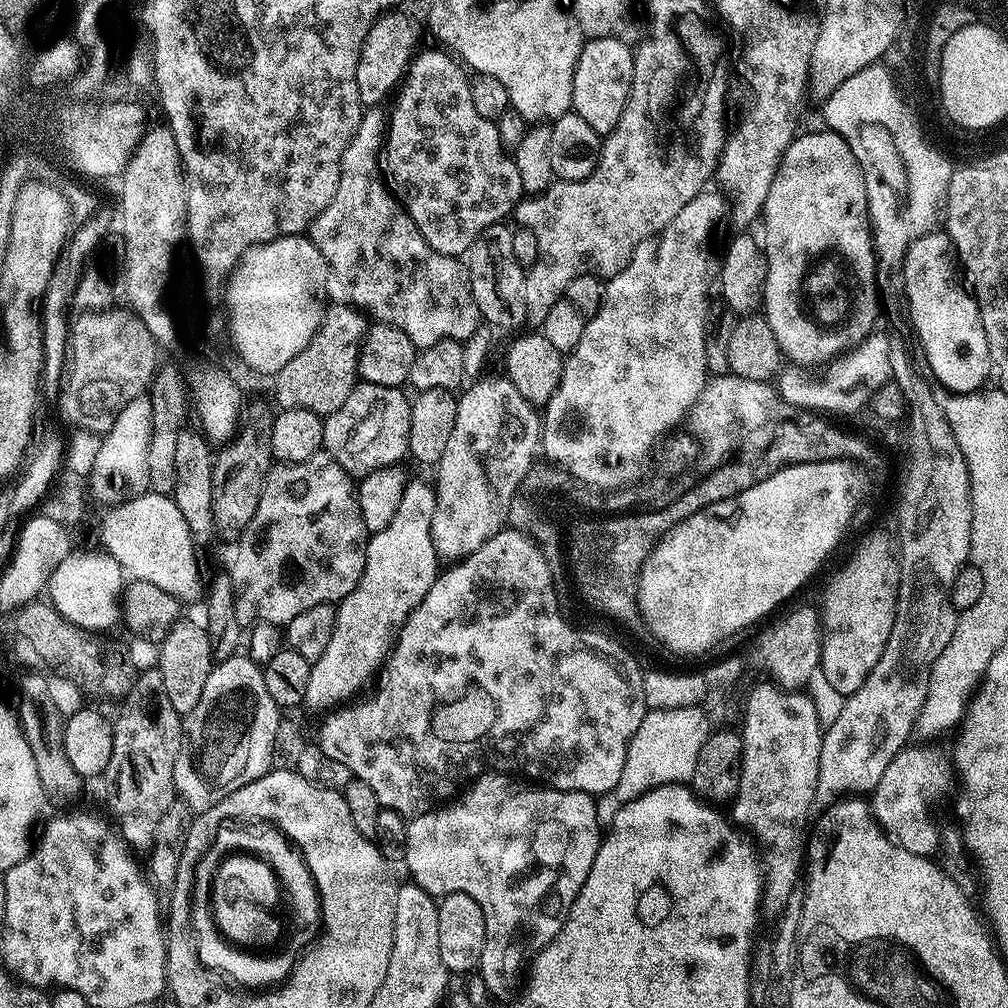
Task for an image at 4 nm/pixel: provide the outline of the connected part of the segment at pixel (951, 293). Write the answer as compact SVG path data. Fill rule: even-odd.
M947 231L927 232L908 247L904 255L903 278L904 292L908 295L906 309L910 323L915 329L915 335L923 348L923 359L926 361L927 369L932 374L934 372L941 379L939 381L952 392L966 393L983 389L985 387L984 379L989 379L992 371L990 346L986 342L986 330L982 326L976 297L962 283L962 276L958 271L956 246L948 237Z

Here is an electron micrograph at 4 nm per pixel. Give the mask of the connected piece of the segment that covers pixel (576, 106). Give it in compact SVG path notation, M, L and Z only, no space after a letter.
M618 38L585 39L578 66L574 70L572 111L578 113L588 125L594 126L596 132L612 132L614 126L618 126L618 118L622 118L622 110L626 106L632 85L633 55L633 49L618 42Z

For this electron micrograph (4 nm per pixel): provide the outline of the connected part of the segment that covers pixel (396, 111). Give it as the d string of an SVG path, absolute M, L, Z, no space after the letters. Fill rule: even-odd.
M417 51L413 55L411 64L408 65L407 72L404 73L403 81L394 96L396 105L392 108L392 116L390 112L386 120L386 147L382 152L382 171L390 181L391 191L396 199L404 205L404 209L410 214L414 226L418 226L422 238L426 238L426 242L430 242L430 246L434 246L434 250L438 250L438 254L460 258L470 250L470 242L474 242L478 238L478 234L482 234L482 230L486 230L486 226L507 221L515 213L516 206L525 195L525 191L513 157L504 150L502 142L499 141L496 121L482 118L482 114L478 114L474 101L470 98L469 73L462 67L459 59L453 58L447 51L439 51Z

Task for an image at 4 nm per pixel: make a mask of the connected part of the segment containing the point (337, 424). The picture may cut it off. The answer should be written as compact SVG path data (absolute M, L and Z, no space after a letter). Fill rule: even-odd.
M357 383L350 398L334 410L334 414L323 417L324 447L353 478L363 478L374 474L379 468L391 468L408 456L408 435L410 434L409 397L403 396L400 388Z

